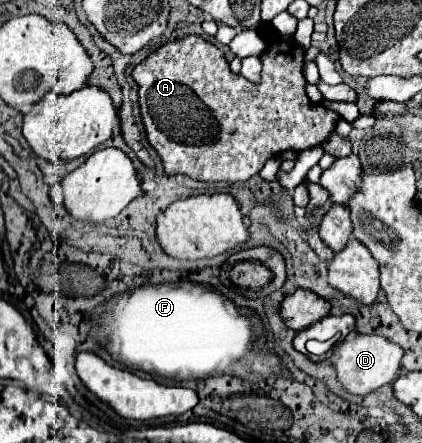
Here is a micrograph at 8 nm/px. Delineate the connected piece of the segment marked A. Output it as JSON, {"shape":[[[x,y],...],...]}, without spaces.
{"shape":[[[197,34],[167,42],[159,50],[149,54],[141,64],[137,64],[131,76],[139,86],[141,120],[149,144],[161,156],[165,172],[185,174],[203,182],[239,182],[249,180],[253,174],[259,174],[269,158],[275,158],[285,150],[301,152],[323,144],[335,130],[339,114],[307,98],[305,78],[301,70],[301,52],[303,48],[295,40],[279,40],[271,44],[261,54],[263,72],[259,84],[251,84],[243,76],[233,74],[223,52]]]}

